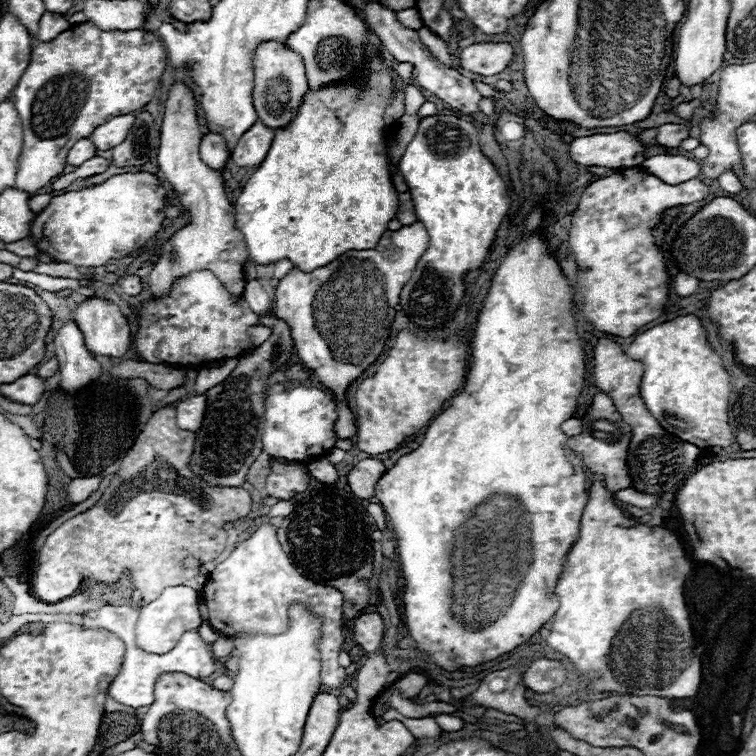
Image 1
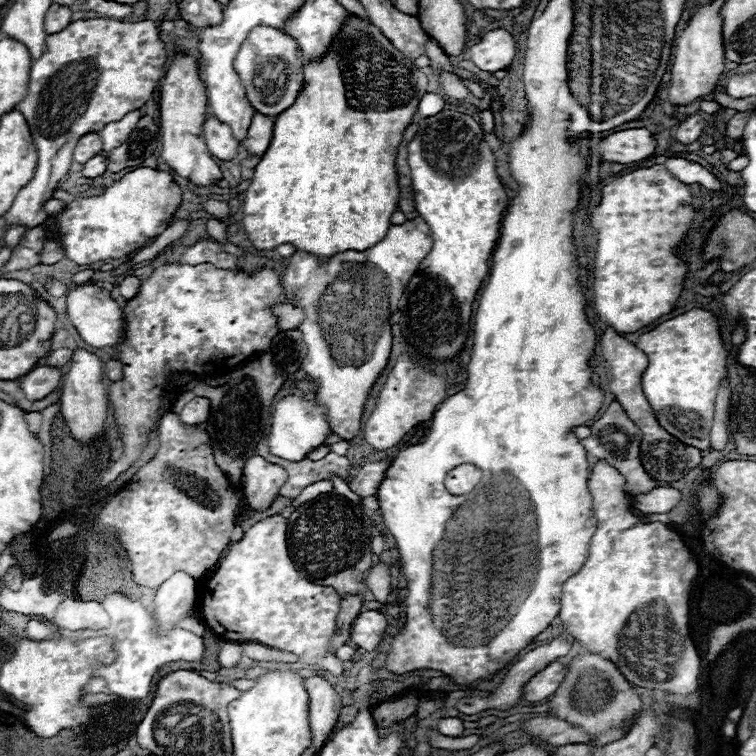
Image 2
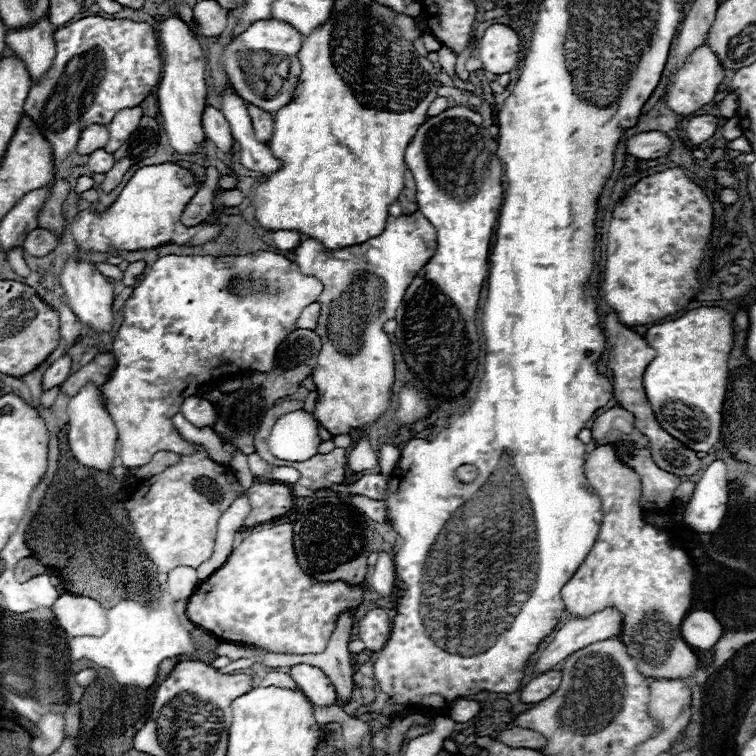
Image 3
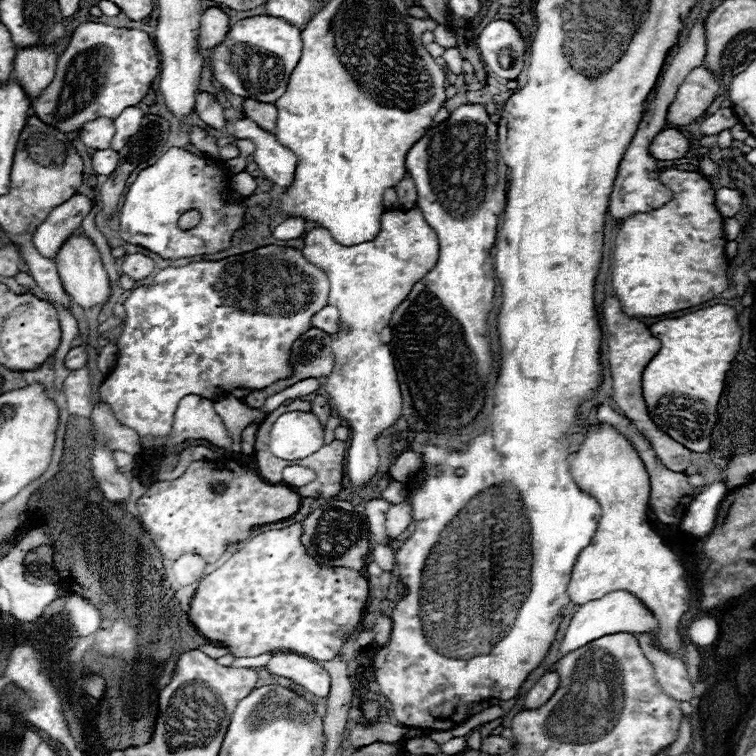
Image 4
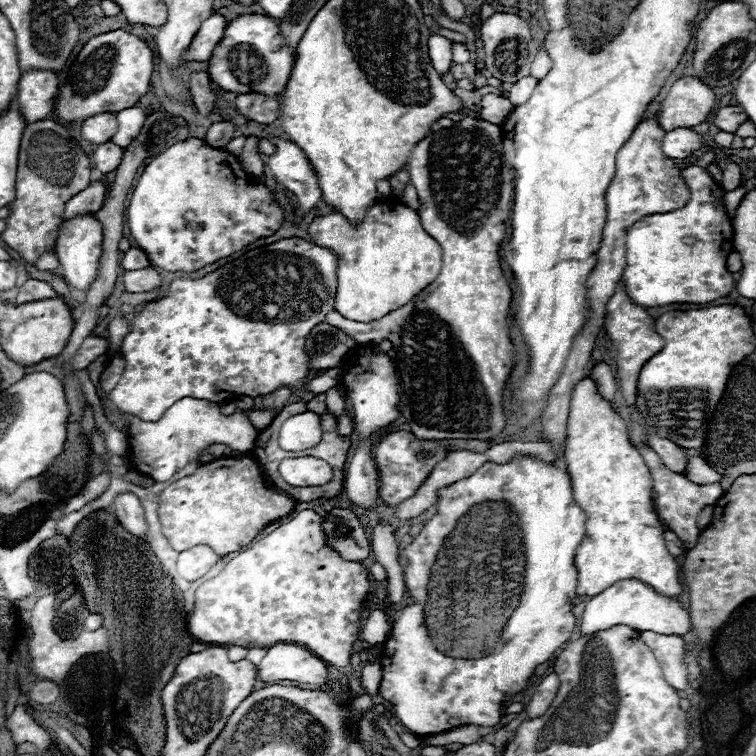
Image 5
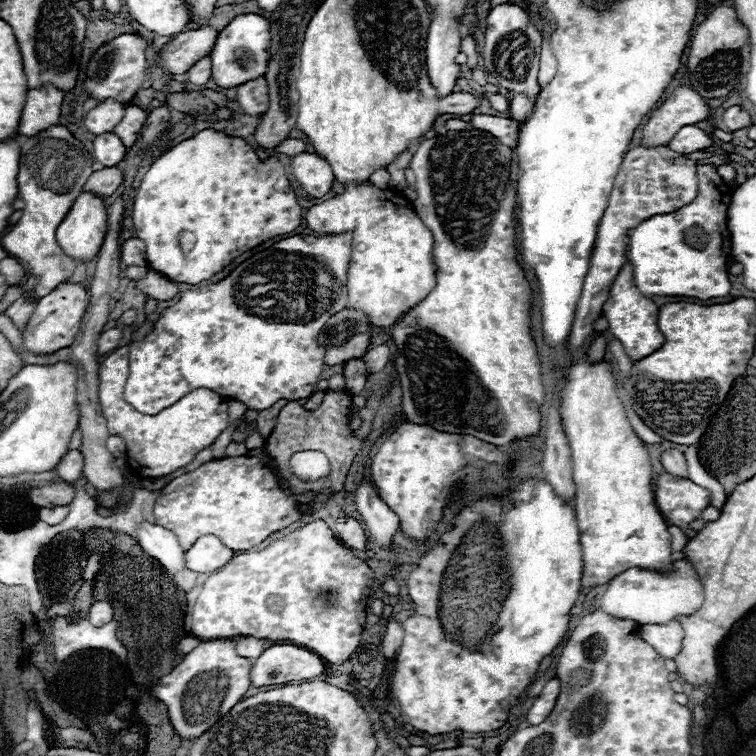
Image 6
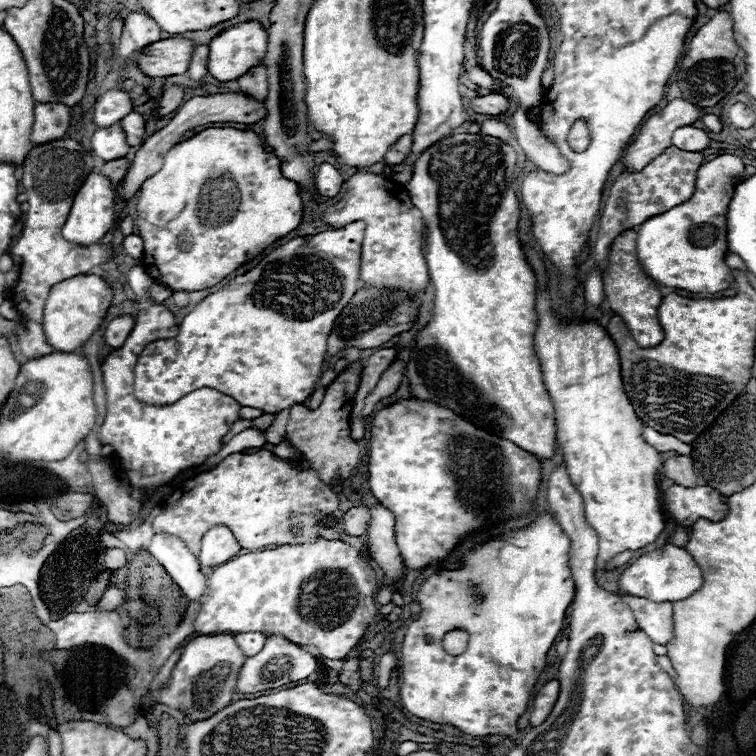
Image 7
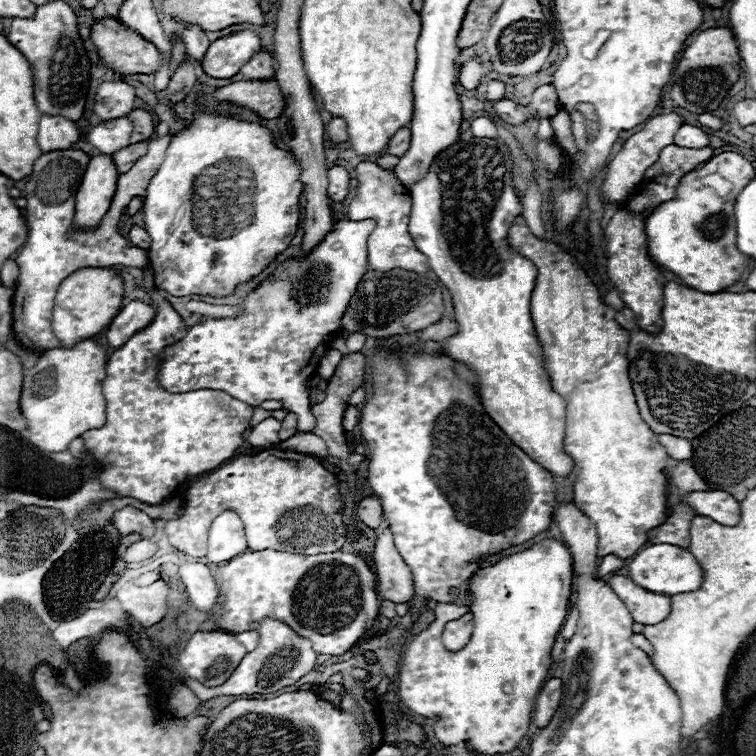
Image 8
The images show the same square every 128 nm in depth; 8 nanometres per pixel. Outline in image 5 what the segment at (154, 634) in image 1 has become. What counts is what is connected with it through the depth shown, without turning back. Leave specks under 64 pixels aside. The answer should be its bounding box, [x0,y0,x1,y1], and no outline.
[178,544,222,582]

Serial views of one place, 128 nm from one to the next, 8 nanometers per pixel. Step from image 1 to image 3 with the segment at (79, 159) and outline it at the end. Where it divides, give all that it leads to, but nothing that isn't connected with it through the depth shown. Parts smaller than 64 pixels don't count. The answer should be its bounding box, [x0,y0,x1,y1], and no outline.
[78,124,110,154]

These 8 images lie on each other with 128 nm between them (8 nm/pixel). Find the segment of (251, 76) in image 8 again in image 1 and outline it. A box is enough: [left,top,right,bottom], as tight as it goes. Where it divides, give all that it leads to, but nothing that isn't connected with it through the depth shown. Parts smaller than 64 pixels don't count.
[232,120,274,168]

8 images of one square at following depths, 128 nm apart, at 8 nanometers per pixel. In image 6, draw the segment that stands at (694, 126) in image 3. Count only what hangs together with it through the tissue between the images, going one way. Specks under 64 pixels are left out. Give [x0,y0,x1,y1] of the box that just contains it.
[722,106,752,132]

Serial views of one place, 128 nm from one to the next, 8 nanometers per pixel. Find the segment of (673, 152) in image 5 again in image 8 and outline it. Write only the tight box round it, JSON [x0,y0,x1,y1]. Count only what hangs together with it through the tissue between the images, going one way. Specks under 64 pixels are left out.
[674,124,708,148]

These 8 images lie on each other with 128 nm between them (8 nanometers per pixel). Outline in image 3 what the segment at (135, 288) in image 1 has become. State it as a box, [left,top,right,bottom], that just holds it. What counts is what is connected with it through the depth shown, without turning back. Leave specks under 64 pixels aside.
[124,260,146,286]

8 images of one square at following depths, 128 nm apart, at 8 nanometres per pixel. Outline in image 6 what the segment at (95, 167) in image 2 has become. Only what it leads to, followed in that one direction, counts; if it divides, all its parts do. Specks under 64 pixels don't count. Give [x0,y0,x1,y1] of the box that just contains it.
[92,132,128,168]

